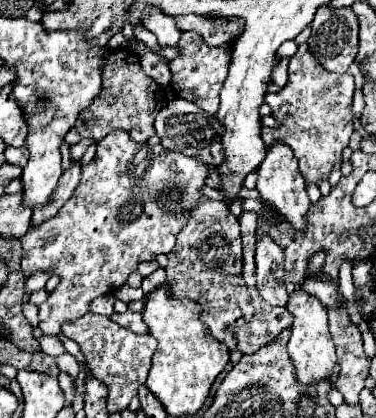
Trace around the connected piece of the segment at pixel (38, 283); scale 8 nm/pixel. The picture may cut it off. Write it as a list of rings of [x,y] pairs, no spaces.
[[[35,273],[35,275],[31,275],[27,281],[25,281],[25,291],[27,293],[35,293],[35,291],[39,291],[39,289],[43,289],[45,287],[45,283],[47,283],[47,273]]]

